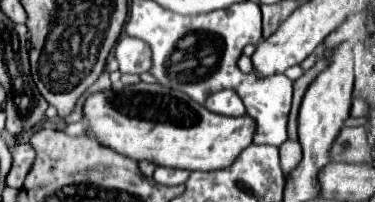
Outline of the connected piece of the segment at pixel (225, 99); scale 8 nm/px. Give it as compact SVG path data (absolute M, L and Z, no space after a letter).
M230 88L210 94L204 106L206 106L210 112L224 114L224 116L244 116L244 114L246 114L240 96L238 96L234 90L230 90Z

